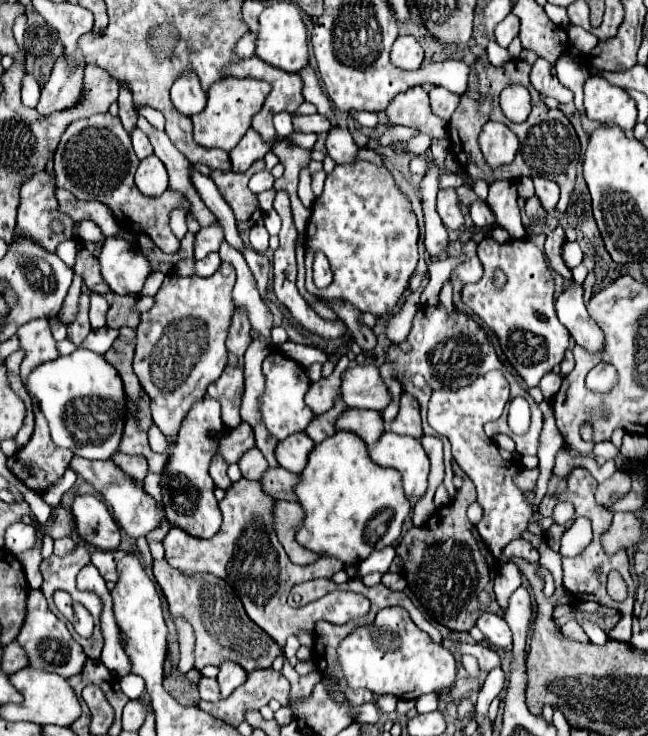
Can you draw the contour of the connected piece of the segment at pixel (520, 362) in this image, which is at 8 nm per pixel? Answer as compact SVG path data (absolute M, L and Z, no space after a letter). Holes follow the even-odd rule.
M485 238L477 246L477 256L483 264L483 278L463 286L461 300L465 310L479 318L483 328L495 332L509 364L525 380L527 388L535 388L543 374L551 372L553 366L563 360L569 346L569 332L553 310L553 274L547 268L543 252L529 238L509 240L505 244ZM493 270L505 272L507 282L503 286L493 284Z

